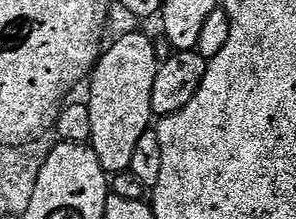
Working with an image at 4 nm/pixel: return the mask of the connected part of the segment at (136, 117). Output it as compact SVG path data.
M124 34L112 47L101 53L100 61L90 75L88 99L86 105L90 112L90 143L93 152L98 156L98 164L102 164L105 174L122 174L131 171L134 160L134 148L138 148L138 140L150 129L154 122L152 112L152 93L154 92L154 76L160 71L161 59L156 58L156 46L144 34Z

